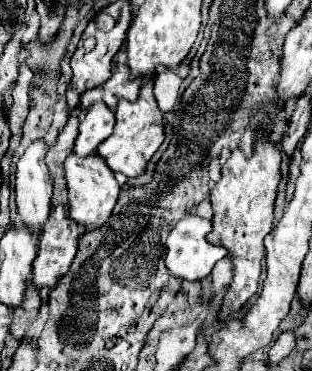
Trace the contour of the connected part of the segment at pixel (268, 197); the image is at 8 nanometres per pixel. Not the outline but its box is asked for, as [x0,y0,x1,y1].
[208,132,280,320]

